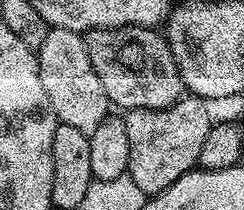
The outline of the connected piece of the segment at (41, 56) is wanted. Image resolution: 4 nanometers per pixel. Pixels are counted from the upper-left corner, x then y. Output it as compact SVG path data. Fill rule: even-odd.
M52 29L45 35L45 43L37 50L41 84L45 86L45 95L49 95L49 103L53 103L55 118L61 125L77 127L77 131L91 134L97 126L109 116L109 102L105 95L105 87L101 87L101 79L97 79L97 71L93 71L93 63L89 60L87 39L84 34Z

